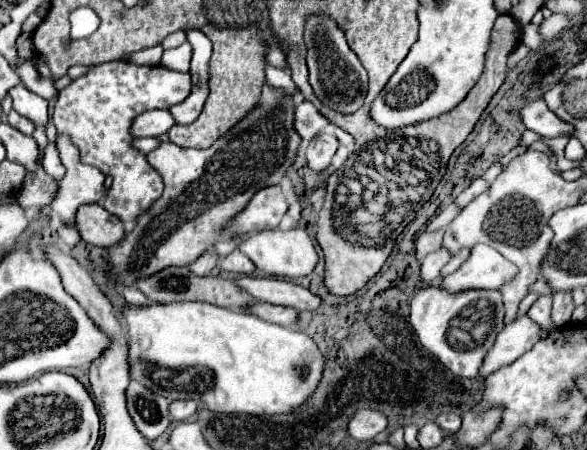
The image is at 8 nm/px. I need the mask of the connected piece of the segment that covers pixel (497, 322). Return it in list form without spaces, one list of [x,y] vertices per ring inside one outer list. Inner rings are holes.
[[[430,285],[414,297],[410,305],[410,323],[422,347],[434,355],[444,369],[454,377],[472,379],[478,375],[478,367],[492,347],[496,333],[504,327],[504,305],[498,291],[468,291],[452,297],[440,291],[440,287]]]

